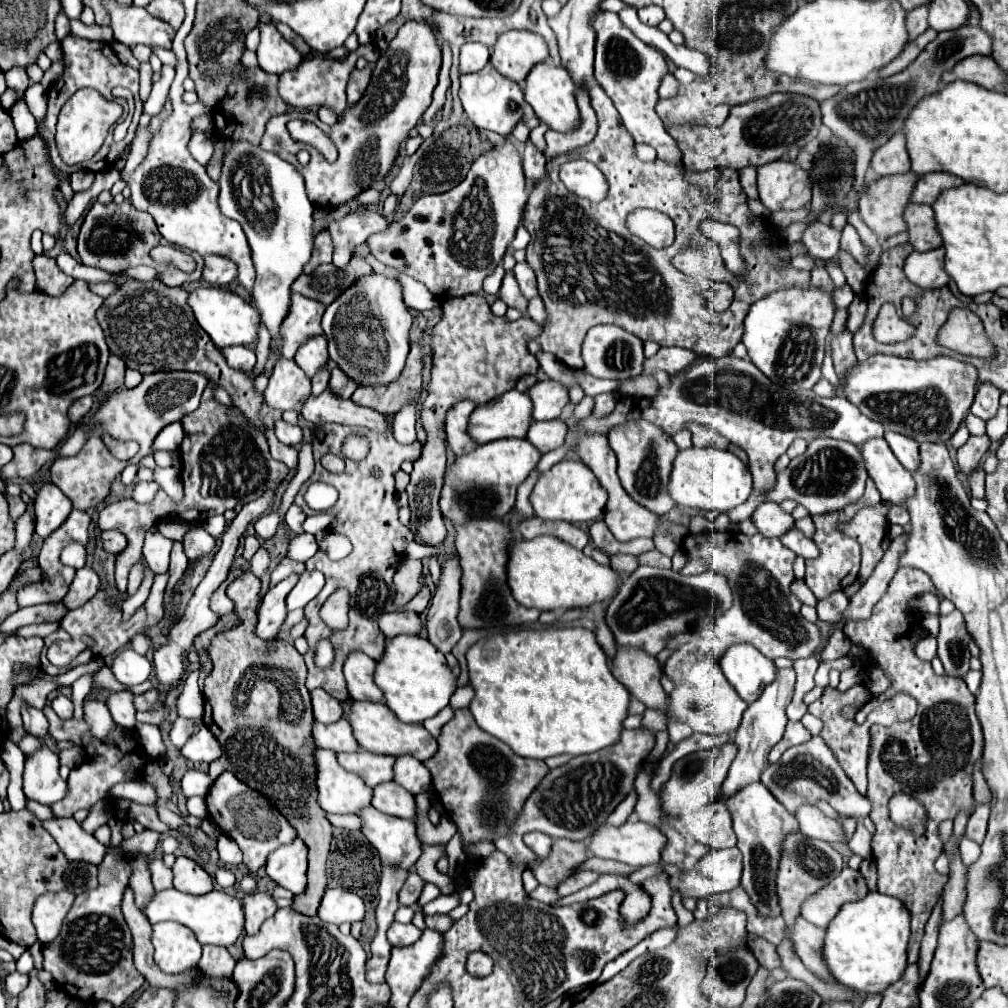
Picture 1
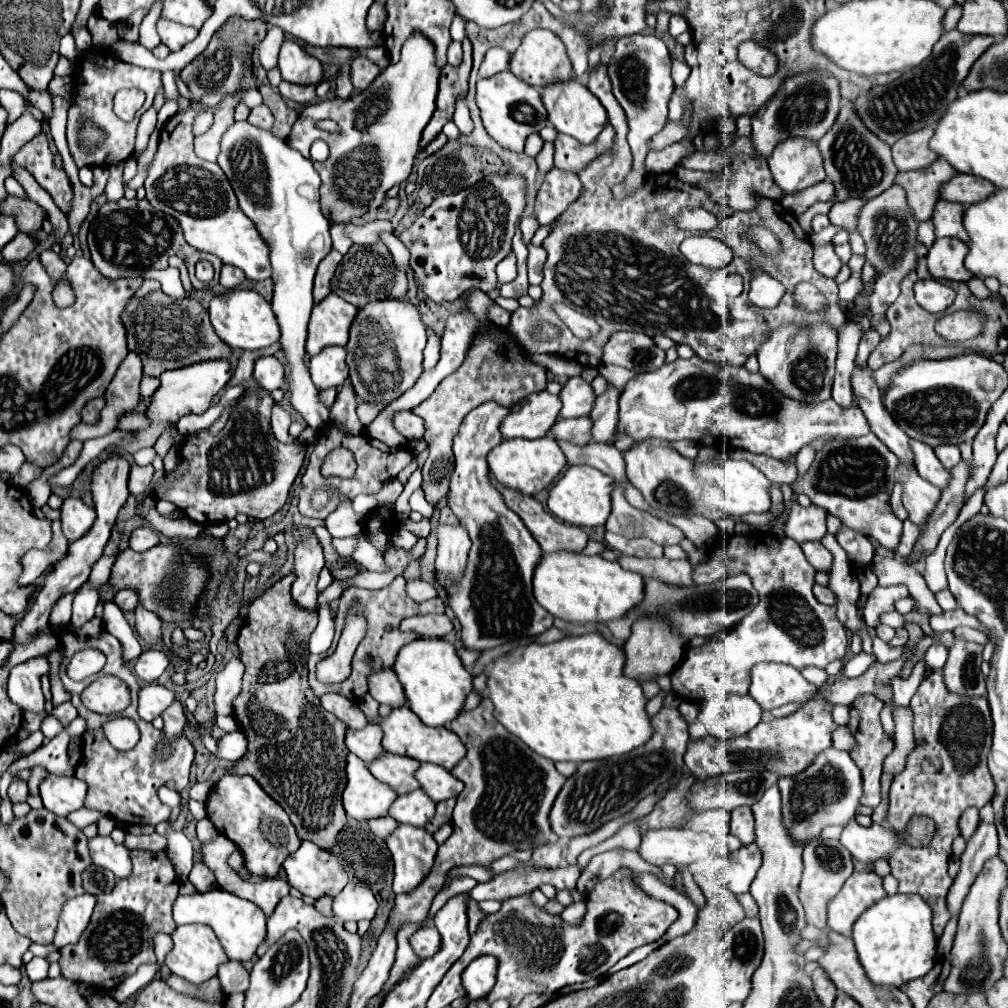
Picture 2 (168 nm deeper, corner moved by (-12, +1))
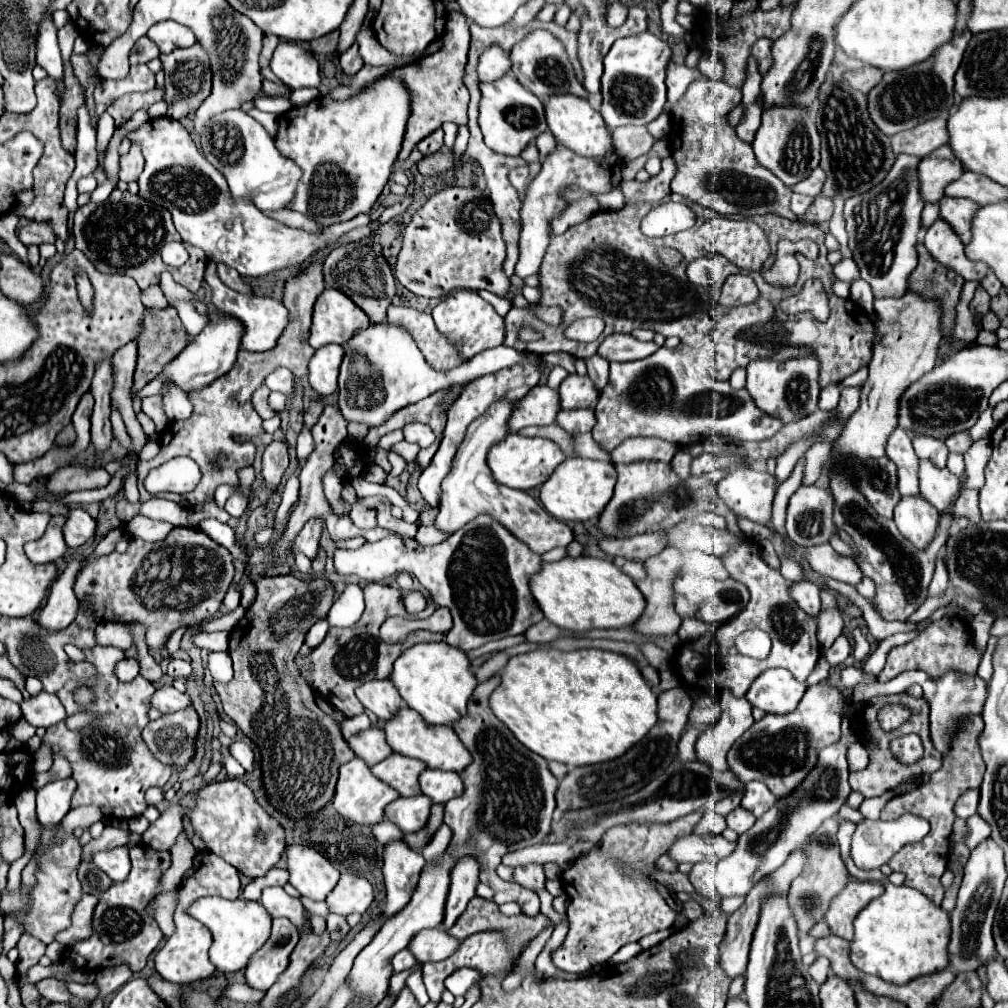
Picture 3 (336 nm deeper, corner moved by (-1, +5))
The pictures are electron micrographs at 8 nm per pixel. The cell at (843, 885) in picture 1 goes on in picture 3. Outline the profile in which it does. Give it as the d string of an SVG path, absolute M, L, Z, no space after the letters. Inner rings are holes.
M851 879L849 885L833 899L833 903L829 905L829 911L825 915L825 921L831 929L831 933L851 941L853 939L853 919L857 917L857 913L863 907L867 907L881 893L883 893L881 883Z

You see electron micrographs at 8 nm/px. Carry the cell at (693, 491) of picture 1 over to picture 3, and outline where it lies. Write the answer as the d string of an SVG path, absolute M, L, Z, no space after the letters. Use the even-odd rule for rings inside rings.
M735 467L717 483L717 495L735 511L735 515L747 517L761 525L771 521L775 493L775 475L751 467Z

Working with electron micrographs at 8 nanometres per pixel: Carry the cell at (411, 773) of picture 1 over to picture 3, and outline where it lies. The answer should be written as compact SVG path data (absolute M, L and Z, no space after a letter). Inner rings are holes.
M425 769L419 777L421 791L433 799L433 803L447 803L453 797L459 797L463 793L463 781L457 773L451 771L435 771Z

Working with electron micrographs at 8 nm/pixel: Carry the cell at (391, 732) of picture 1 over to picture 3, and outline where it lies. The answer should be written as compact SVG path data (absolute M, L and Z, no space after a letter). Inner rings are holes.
M401 707L401 711L397 713L397 717L393 717L391 721L385 723L385 735L387 735L387 743L391 745L391 749L395 753L409 755L413 759L421 759L431 769L443 769L443 771L461 773L471 763L471 753L461 743L461 739L453 731L453 727L429 725L429 723L423 721L421 715L417 715L409 707Z

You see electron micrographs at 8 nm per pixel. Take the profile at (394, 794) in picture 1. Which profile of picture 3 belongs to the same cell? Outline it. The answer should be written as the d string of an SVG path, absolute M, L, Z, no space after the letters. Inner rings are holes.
M425 795L399 797L391 805L387 805L385 817L393 821L403 833L417 833L427 825L431 805L433 801L429 801L429 797Z

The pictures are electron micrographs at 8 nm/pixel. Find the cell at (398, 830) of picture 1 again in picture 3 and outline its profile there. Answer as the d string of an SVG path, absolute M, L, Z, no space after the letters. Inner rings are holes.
M393 841L385 845L385 865L383 877L387 887L385 899L385 917L397 915L409 901L417 887L419 873L425 865L425 859L419 851L413 851L405 845L405 841Z

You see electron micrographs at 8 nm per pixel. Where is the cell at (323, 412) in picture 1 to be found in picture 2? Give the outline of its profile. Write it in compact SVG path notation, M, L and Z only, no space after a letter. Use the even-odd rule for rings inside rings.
M412 411L394 413L392 415L392 425L406 439L422 439L422 435L424 435L424 421L420 421L420 417L414 415Z

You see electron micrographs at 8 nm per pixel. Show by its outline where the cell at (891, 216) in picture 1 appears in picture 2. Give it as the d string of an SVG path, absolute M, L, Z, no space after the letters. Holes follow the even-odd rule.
M936 159L930 167L920 171L898 173L894 183L904 187L908 207L916 221L928 221L932 217L934 203L938 201L938 187L948 181L956 171L946 163Z

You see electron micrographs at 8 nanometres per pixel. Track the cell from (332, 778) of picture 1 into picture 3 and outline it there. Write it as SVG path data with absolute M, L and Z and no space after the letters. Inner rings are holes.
M359 757L351 759L349 763L345 763L341 769L339 769L339 781L337 781L337 791L335 791L335 797L333 797L333 807L335 811L345 817L345 819L351 819L359 825L377 825L379 821L383 821L385 817L385 807L395 801L399 797L399 793L389 787L387 783L379 781L371 769L365 765L365 761L361 761Z

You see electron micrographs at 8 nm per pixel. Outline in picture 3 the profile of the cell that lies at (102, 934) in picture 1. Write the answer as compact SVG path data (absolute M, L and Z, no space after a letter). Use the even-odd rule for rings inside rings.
M139 843L137 847L129 849L129 855L131 855L133 867L131 867L127 881L115 883L113 887L109 887L105 893L99 895L99 905L93 917L93 929L95 929L93 935L67 949L67 957L73 961L75 969L95 971L105 961L123 957L123 961L133 965L135 971L141 971L151 951L163 939L159 925L147 913L147 903L153 899L155 889L161 881L161 875L169 867L169 851L161 853L145 843Z

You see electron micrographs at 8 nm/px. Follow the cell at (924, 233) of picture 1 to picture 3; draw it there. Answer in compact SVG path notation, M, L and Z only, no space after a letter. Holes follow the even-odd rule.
M941 199L941 217L955 229L955 233L961 237L965 245L971 241L971 221L975 217L973 213L977 213L979 209L981 207L971 199Z

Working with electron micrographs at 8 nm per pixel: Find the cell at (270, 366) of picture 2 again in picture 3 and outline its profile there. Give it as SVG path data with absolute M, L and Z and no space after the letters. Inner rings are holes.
M275 369L267 379L265 379L265 385L271 389L271 391L279 391L283 395L293 395L293 389L295 389L295 381L293 381L293 373L289 369Z

